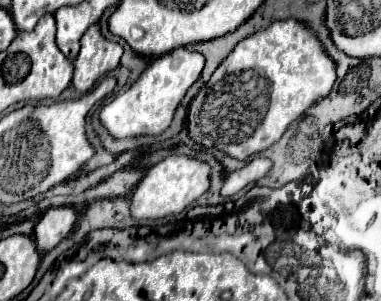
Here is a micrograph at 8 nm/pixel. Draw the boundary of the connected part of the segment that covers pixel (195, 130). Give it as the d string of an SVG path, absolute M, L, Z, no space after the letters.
M294 19L274 21L264 31L256 31L248 39L236 45L236 51L224 59L224 63L214 71L208 83L202 85L198 95L192 99L186 115L186 129L190 139L204 147L216 147L234 159L248 159L252 153L268 149L276 143L288 129L290 119L302 115L318 99L326 97L336 81L336 63L328 59L322 43L312 35L312 31Z

